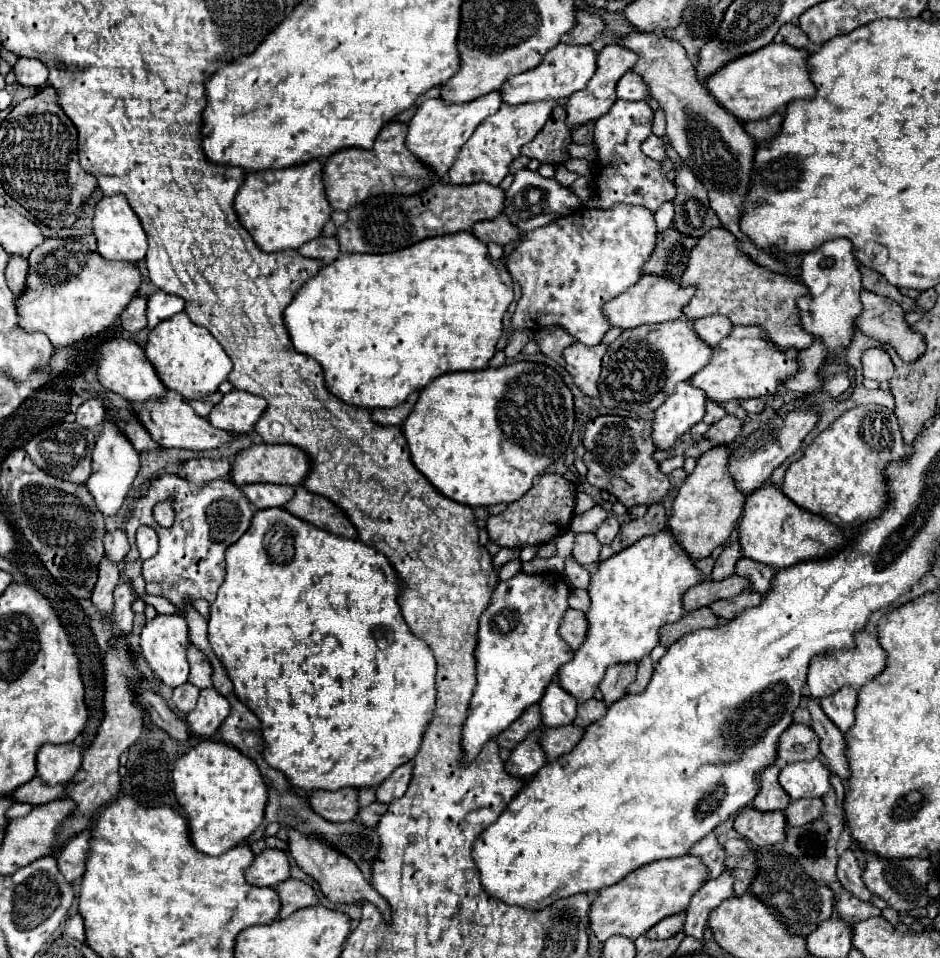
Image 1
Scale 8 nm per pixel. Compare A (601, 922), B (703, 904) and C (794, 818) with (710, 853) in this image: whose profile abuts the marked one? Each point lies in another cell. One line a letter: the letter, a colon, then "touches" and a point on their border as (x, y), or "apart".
A: touches (700, 862)
B: touches (715, 878)
C: apart

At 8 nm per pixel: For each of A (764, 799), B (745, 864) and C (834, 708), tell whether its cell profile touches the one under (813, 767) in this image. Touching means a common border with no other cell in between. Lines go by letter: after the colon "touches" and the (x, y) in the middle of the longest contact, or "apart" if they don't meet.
A: touches (782, 786)
B: apart
C: apart

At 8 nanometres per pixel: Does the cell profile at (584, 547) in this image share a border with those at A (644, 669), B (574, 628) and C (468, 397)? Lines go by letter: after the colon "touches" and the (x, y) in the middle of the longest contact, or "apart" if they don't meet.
A: apart
B: apart
C: apart

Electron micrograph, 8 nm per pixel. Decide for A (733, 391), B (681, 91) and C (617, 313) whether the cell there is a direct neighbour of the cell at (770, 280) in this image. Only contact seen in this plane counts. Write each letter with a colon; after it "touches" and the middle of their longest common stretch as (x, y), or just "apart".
A: touches (765, 336)
B: touches (729, 232)
C: touches (690, 298)

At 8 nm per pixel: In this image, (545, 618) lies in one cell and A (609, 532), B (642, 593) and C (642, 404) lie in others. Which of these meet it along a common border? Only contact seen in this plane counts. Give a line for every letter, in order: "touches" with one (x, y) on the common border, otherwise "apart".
A: apart
B: touches (562, 665)
C: apart

